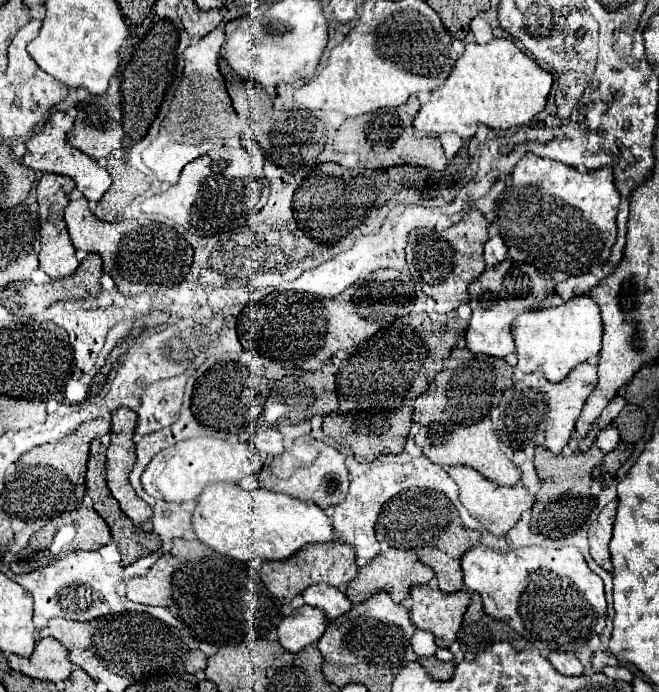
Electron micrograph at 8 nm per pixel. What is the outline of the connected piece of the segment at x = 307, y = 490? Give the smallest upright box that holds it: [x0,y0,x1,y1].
[259,439,349,507]

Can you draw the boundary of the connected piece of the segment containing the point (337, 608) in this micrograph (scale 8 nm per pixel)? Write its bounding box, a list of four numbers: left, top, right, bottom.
[301,583,353,621]

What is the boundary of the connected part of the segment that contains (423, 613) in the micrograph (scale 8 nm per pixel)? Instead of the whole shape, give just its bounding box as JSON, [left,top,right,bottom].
[411,585,471,647]

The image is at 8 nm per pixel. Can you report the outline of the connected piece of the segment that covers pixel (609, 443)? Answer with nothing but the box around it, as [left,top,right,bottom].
[595,427,619,453]

